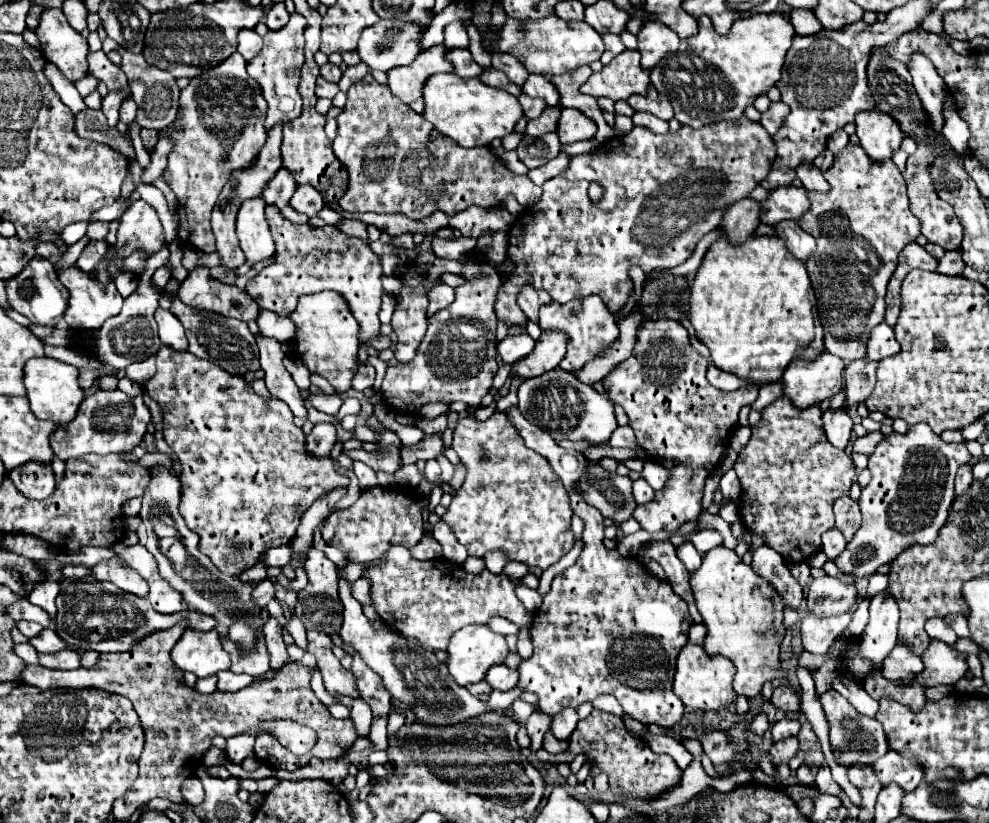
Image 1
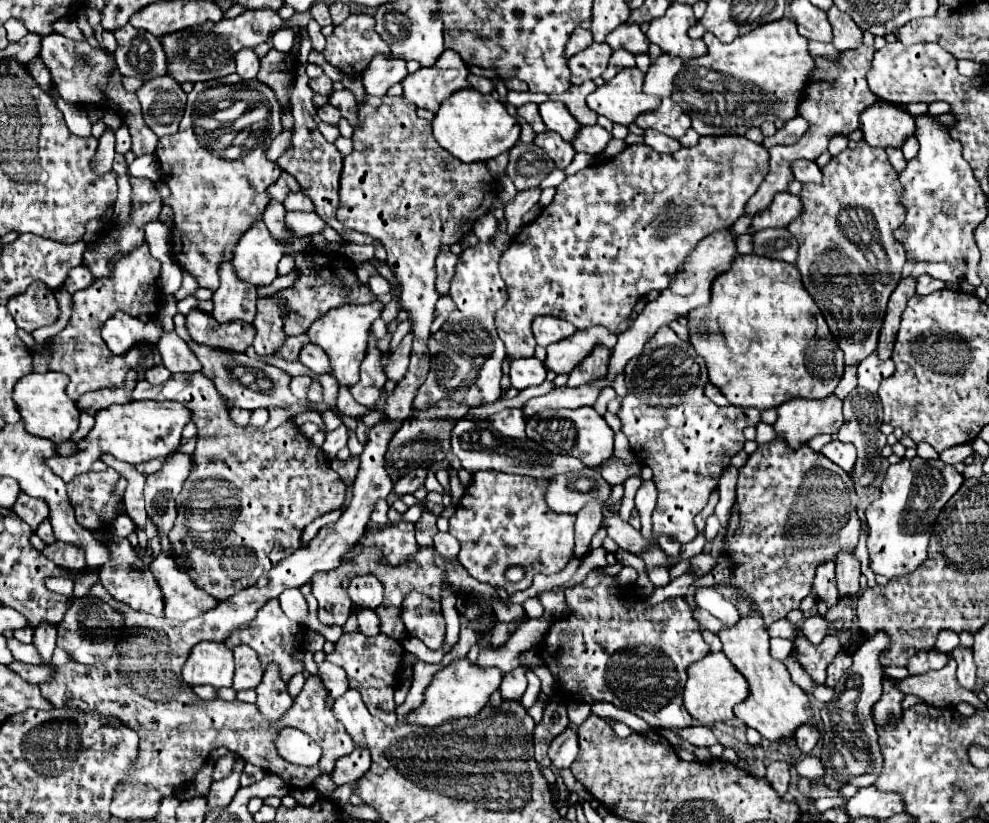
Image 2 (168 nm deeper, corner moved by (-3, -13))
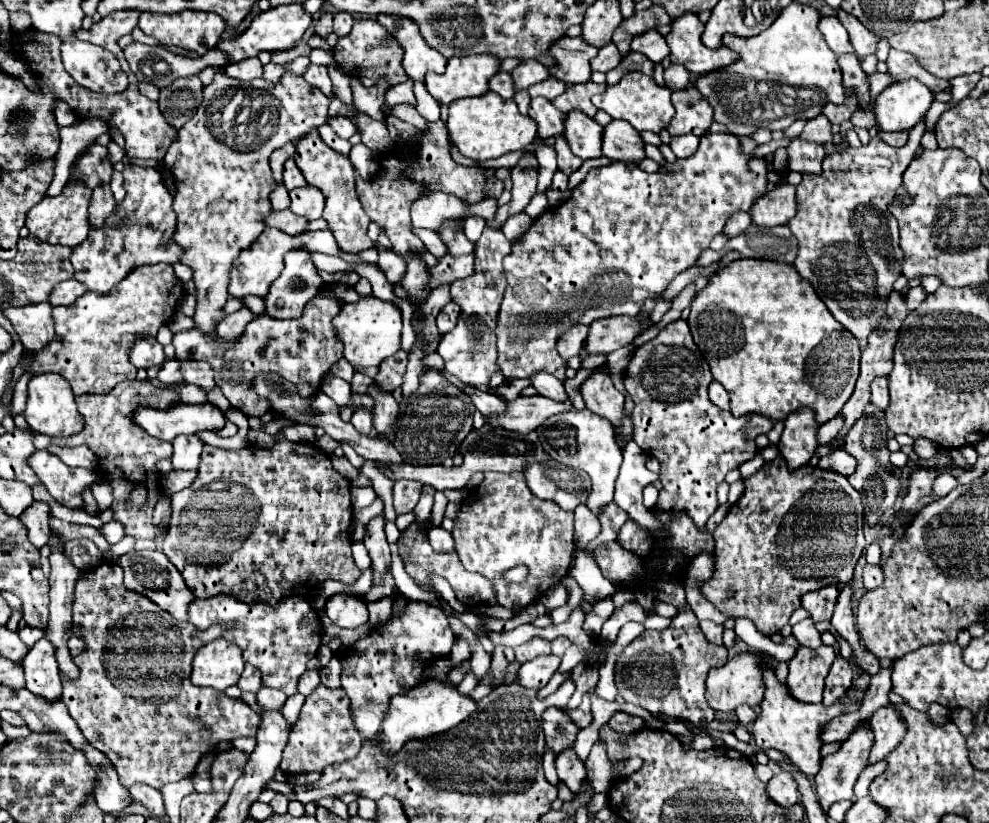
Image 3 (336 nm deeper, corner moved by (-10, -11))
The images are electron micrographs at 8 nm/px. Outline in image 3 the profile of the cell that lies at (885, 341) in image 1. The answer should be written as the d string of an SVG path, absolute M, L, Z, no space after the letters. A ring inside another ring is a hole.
M876 376L872 382L872 402L878 410L886 410L888 406L888 376Z

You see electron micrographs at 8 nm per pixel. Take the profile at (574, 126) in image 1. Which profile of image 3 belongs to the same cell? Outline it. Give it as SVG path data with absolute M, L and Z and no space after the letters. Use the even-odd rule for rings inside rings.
M612 120L604 128L602 154L612 160L640 162L644 158L644 142L626 120Z

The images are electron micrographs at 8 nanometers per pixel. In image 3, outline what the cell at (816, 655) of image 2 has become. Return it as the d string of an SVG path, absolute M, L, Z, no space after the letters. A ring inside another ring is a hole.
M822 644L814 650L798 646L794 658L788 662L790 674L786 678L786 684L790 688L790 694L802 702L822 702L824 680L834 658L836 650L832 646Z

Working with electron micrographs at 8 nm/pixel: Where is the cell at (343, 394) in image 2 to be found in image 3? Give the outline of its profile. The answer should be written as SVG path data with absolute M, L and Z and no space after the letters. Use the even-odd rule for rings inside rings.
M356 372L354 378L352 378L352 382L350 382L350 388L352 388L352 392L356 392L356 394L364 394L366 388L368 388L368 384L372 384L372 378L368 378L366 374Z

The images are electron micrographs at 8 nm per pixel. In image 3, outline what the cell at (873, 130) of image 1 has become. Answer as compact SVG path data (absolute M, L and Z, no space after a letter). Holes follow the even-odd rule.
M914 78L894 82L876 98L876 126L884 132L912 130L928 112L932 100L930 88Z

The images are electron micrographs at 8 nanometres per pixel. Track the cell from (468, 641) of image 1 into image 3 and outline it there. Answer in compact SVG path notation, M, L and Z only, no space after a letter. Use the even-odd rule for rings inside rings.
M428 680L424 684L418 684L416 688L410 688L406 694L398 694L390 700L390 710L382 722L380 728L380 740L382 748L390 754L398 752L402 744L410 738L428 738L432 734L440 734L450 730L452 726L460 724L468 716L476 712L476 700L472 700L468 694L462 694L458 686L450 684L448 680Z

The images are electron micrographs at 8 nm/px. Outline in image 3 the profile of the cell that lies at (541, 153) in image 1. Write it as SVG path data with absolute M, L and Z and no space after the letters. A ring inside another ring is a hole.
M524 152L524 156L518 160L518 164L512 168L512 200L506 206L500 206L496 212L496 218L488 222L494 228L500 228L504 220L520 210L524 210L530 202L530 198L536 194L538 186L538 160L534 152Z

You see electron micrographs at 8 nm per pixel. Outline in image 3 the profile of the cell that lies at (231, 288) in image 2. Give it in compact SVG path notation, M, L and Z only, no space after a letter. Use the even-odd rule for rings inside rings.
M242 306L242 308L236 310L234 314L224 316L224 320L220 320L216 332L218 332L224 340L234 340L234 338L238 338L238 336L244 332L246 324L248 324L250 320L254 320L254 318L256 318L256 316L252 316L252 312L248 312L246 306Z

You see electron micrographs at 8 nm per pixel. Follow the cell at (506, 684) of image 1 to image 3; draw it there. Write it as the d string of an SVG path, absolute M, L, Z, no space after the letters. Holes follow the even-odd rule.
M554 654L538 656L520 666L518 684L528 690L540 690L546 686L546 682L558 670L558 666L560 666L560 656L554 656Z

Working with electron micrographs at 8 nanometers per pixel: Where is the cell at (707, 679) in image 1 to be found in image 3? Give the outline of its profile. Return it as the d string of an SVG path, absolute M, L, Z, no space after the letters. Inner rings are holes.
M738 654L730 658L724 666L712 668L706 678L706 700L712 704L716 712L732 712L740 704L758 706L764 698L764 680L762 680L762 668L774 666L774 660L770 656L762 654Z

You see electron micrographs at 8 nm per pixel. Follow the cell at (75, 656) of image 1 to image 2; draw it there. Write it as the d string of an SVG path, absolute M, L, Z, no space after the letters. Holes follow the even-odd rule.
M15 660L9 662L7 668L9 668L11 672L15 672L15 674L19 674L19 676L21 676L25 682L29 682L29 684L41 684L41 682L45 682L45 680L51 678L51 668L41 670L41 666L25 666L25 664L15 662Z

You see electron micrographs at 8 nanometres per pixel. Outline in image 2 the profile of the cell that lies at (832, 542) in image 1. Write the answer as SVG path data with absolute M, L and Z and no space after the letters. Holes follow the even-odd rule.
M833 562L819 566L817 574L813 578L813 594L817 602L825 602L829 608L837 604L837 584L833 574Z

